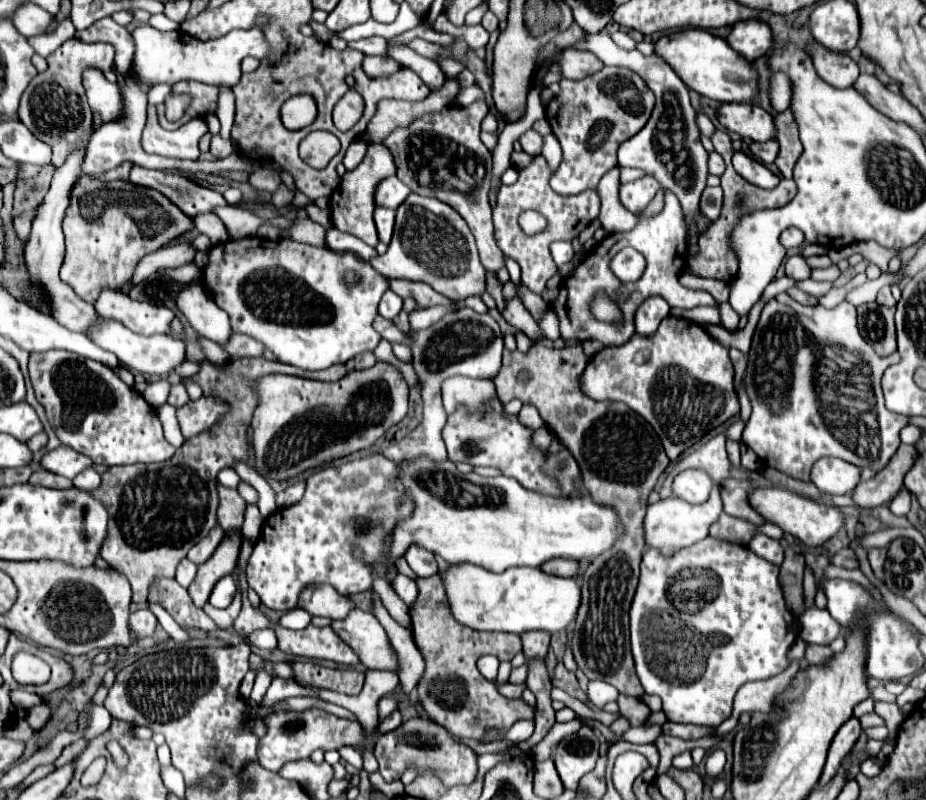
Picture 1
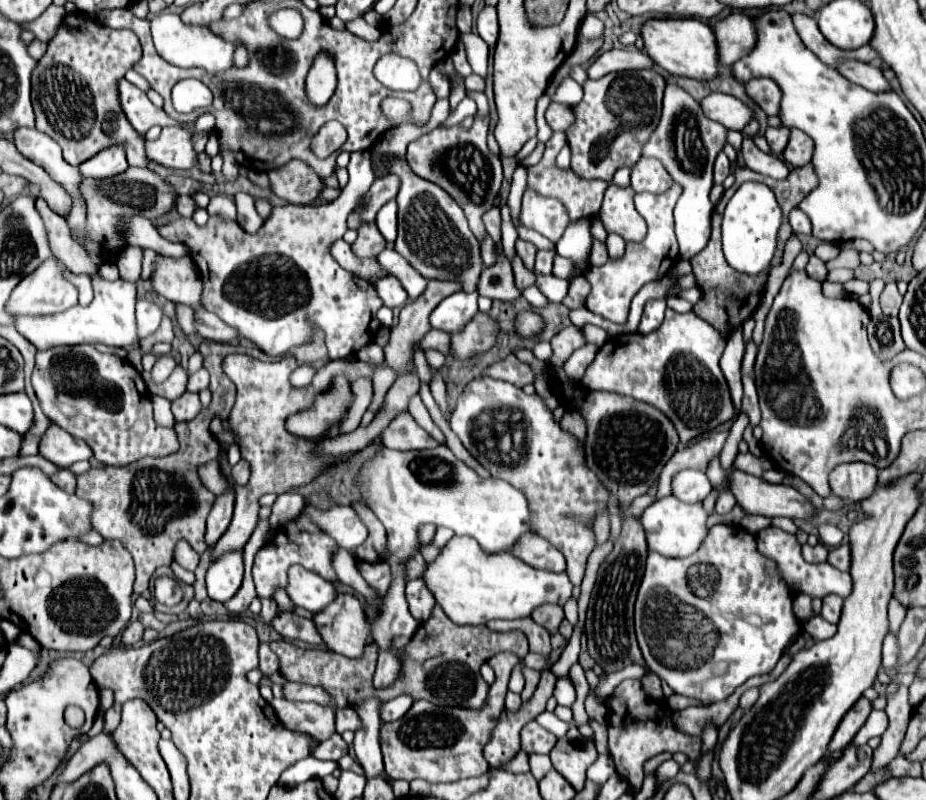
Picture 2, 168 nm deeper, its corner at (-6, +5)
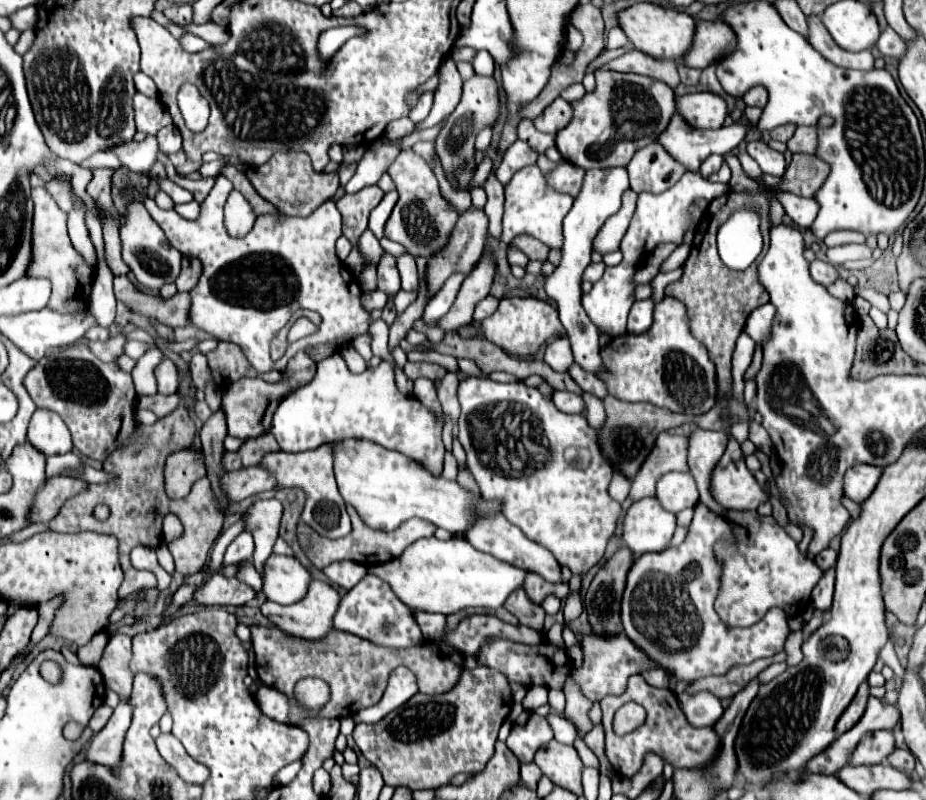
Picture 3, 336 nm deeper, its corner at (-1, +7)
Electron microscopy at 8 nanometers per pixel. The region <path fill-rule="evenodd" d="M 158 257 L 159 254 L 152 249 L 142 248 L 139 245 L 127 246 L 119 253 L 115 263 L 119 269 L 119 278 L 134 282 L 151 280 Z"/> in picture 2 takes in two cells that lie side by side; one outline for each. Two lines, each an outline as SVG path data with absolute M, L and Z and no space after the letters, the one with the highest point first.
M139 245L127 246L116 260L119 278L125 281L139 282L141 280L143 248Z
M143 248L141 280L151 280L152 274L156 269L158 257L159 254L156 254L156 251Z

